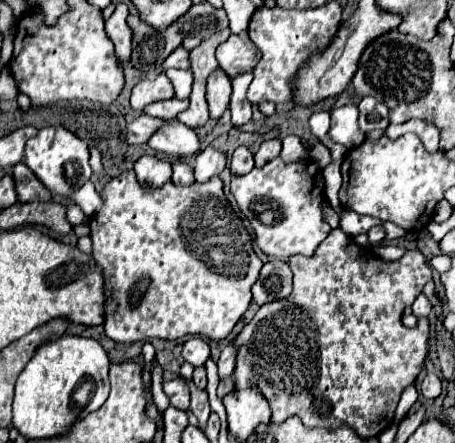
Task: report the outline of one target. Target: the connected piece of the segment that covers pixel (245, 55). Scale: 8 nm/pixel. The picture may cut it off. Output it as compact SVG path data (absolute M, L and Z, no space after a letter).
M242 32L242 34L232 34L224 44L218 46L216 60L218 60L220 68L230 78L234 78L238 74L252 72L260 60L260 54L258 54L258 48L254 46L254 42L250 40L248 32Z

